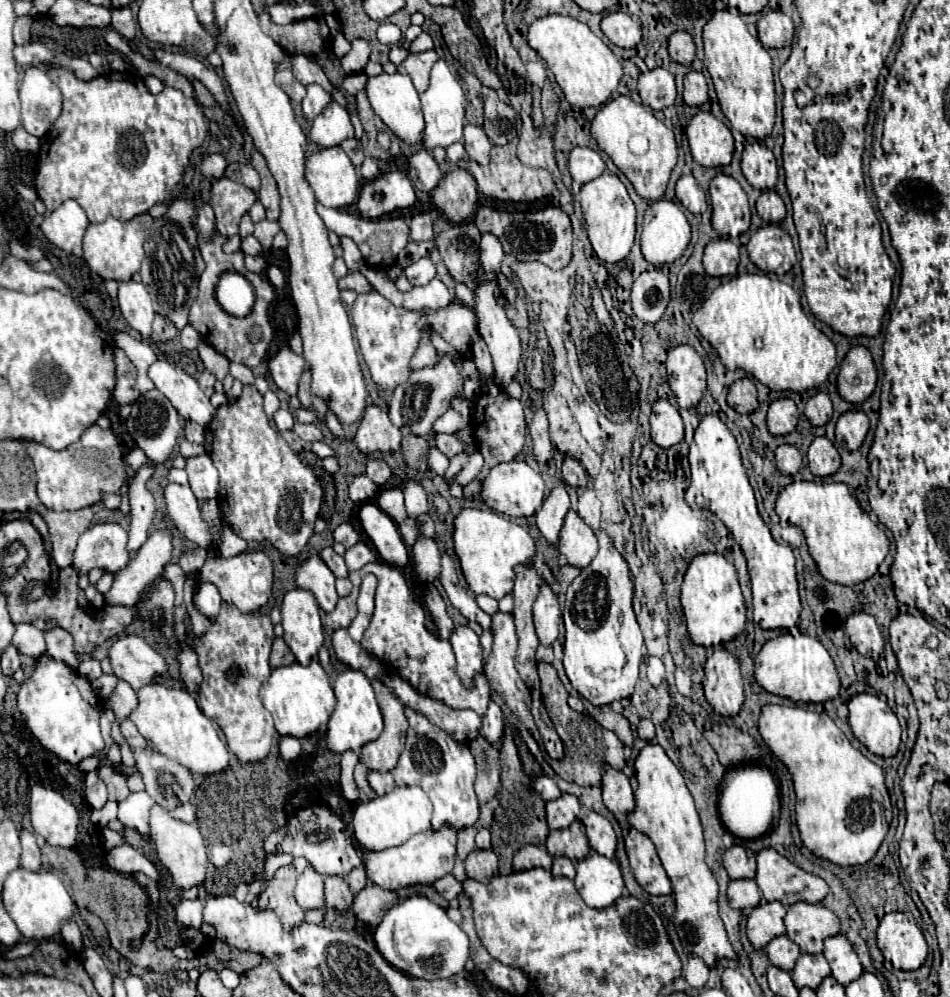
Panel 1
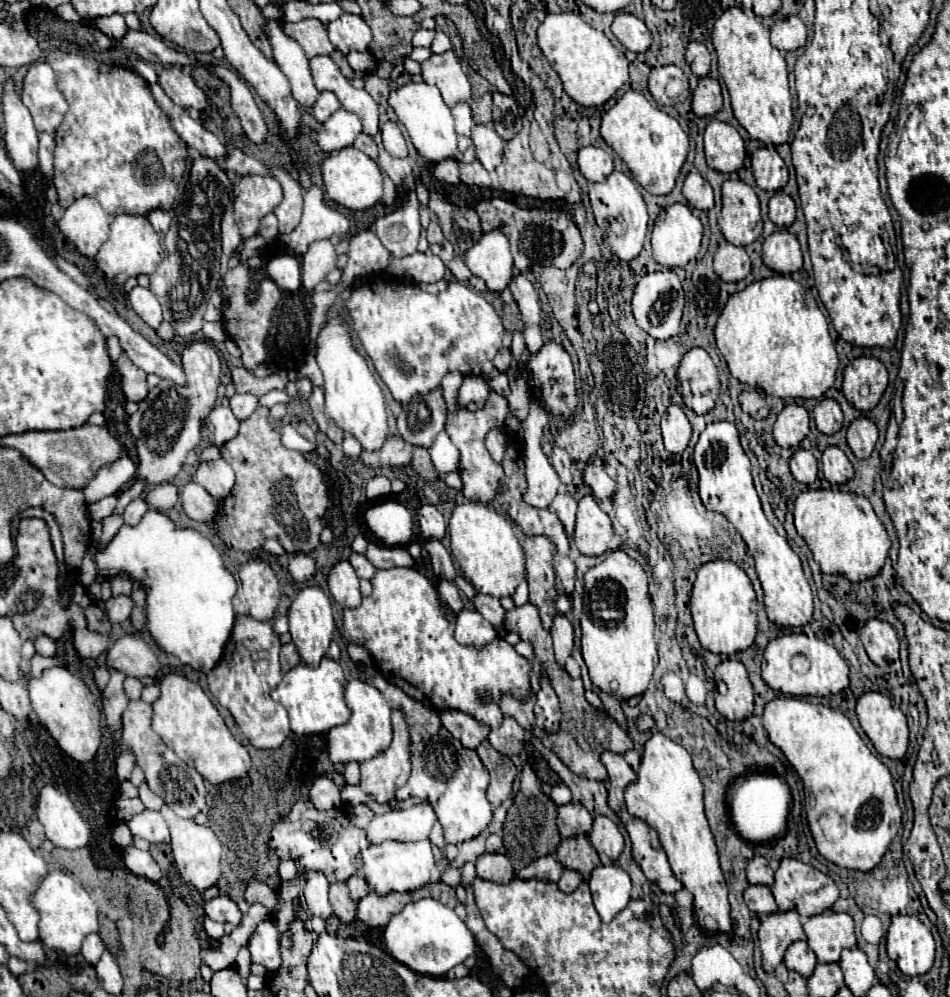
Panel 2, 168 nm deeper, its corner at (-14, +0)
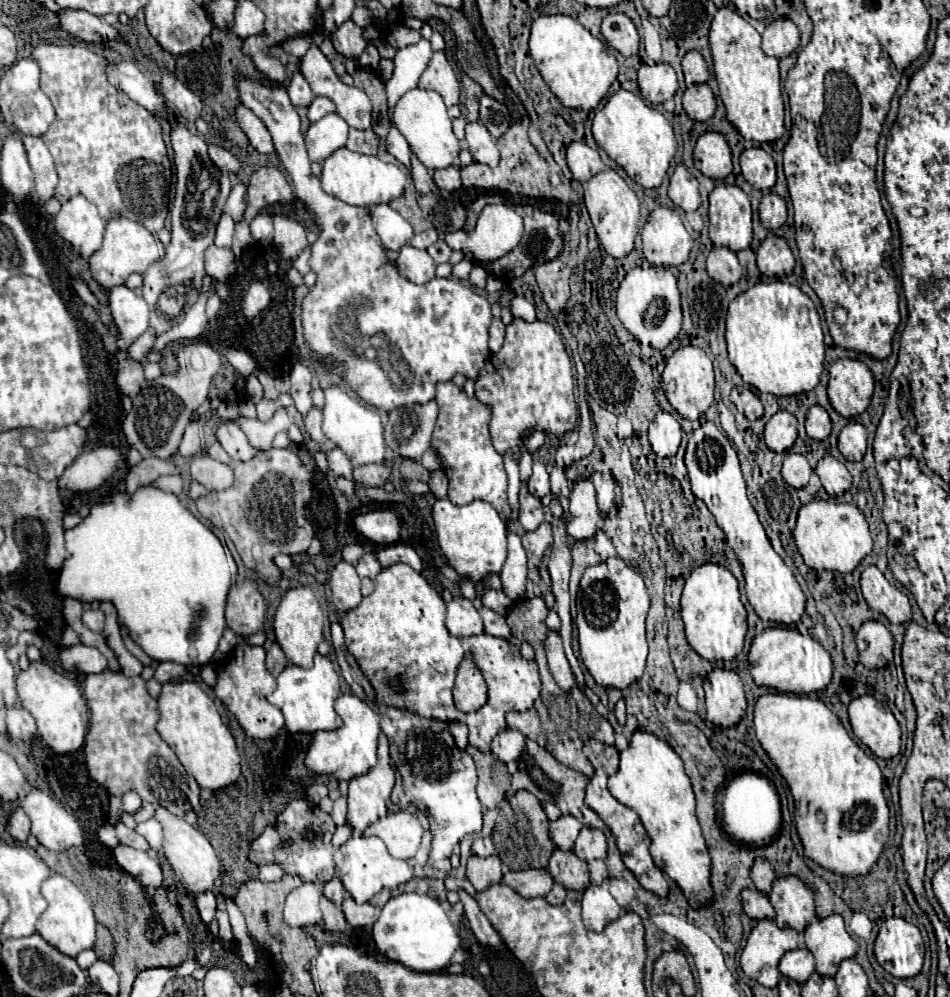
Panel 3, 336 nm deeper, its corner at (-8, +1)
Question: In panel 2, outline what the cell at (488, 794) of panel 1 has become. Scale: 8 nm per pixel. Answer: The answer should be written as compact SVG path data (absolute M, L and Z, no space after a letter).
M484 740L478 748L476 754L480 756L482 764L490 772L490 786L488 786L488 802L498 808L504 800L510 798L512 794L512 784L518 774L516 766L512 764L510 758L498 754L488 740Z

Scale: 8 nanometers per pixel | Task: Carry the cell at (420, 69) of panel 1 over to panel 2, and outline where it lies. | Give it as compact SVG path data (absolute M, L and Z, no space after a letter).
M452 50L444 54L432 54L422 64L422 80L438 86L442 98L452 108L460 102L470 100L470 82L460 68L460 62Z

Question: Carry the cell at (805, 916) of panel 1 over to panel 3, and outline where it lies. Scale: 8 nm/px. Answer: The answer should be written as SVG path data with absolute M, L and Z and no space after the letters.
M840 915L814 919L804 929L804 941L816 959L816 971L824 977L834 977L840 961L854 957L858 951L858 943L848 935Z

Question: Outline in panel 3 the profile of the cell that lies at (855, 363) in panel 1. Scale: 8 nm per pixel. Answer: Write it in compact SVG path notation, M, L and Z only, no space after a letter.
M838 359L830 367L828 399L844 417L856 417L870 405L874 393L874 375L864 361Z

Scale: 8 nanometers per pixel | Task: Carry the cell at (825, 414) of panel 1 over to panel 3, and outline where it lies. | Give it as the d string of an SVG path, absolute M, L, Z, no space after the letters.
M820 405L810 407L810 411L806 415L806 433L812 439L822 441L822 439L826 439L830 435L830 431L832 431L832 421L830 421L826 409L820 407Z

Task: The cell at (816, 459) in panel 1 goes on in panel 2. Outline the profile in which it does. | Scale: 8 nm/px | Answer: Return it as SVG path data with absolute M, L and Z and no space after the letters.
M830 446L822 454L822 472L830 484L846 484L854 476L854 468L838 446Z

